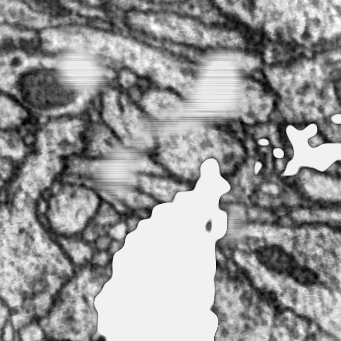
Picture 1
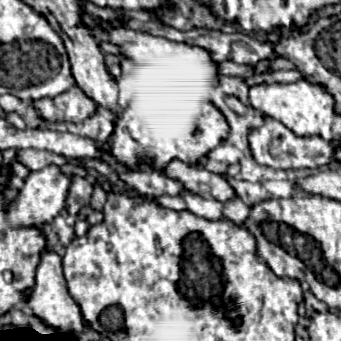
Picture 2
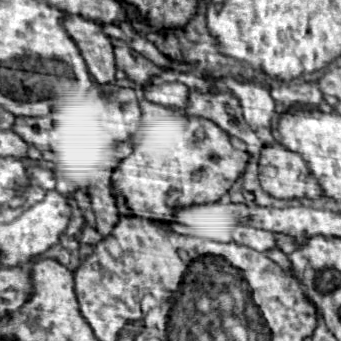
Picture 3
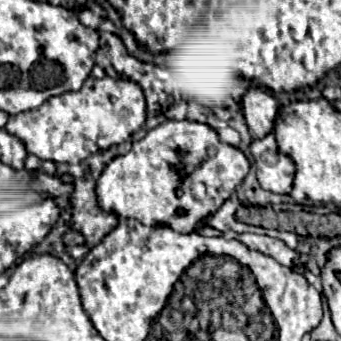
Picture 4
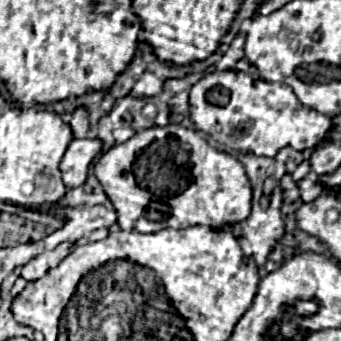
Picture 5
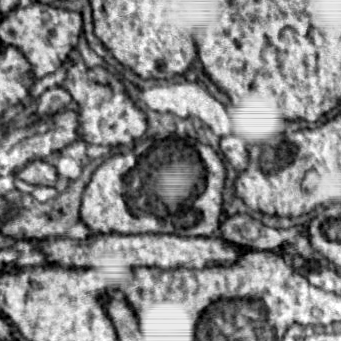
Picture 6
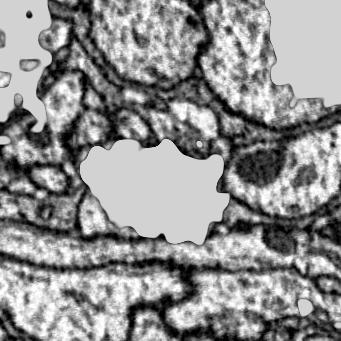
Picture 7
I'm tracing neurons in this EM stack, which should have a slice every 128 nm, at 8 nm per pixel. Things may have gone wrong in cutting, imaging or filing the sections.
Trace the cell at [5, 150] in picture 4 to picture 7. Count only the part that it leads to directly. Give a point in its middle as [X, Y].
[49, 177]

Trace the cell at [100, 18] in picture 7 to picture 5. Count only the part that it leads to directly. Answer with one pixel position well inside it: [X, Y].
[185, 10]

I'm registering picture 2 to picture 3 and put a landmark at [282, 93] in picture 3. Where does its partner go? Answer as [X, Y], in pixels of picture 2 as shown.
[261, 61]

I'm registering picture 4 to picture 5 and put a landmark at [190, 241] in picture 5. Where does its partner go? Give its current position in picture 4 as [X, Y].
[150, 241]

